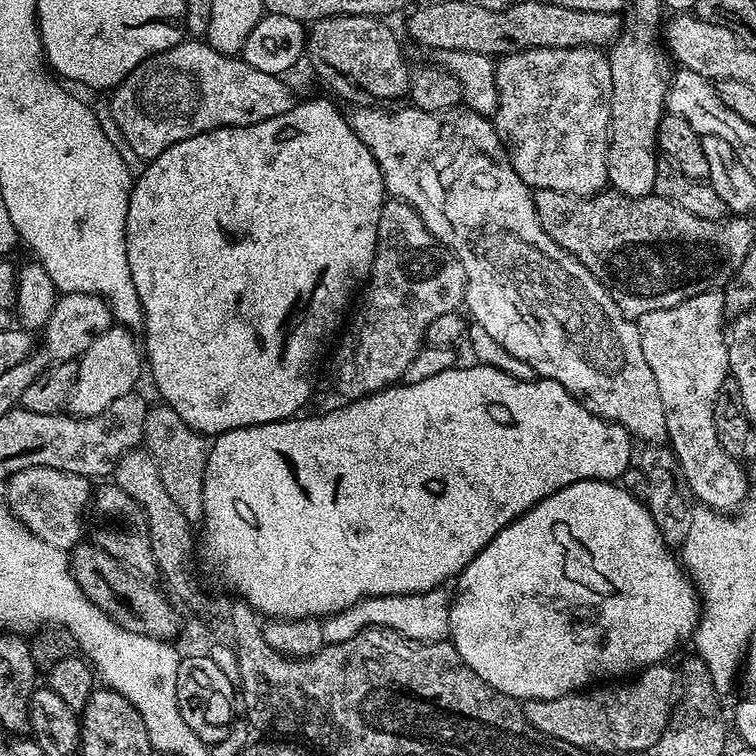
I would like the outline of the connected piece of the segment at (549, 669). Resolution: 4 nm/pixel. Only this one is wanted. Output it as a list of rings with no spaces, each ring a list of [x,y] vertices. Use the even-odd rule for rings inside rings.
[[[583,480],[583,481],[582,481],[582,482],[574,482],[574,483],[573,483],[573,484],[571,484],[571,485],[570,485],[570,486],[566,486],[566,487],[565,487],[565,488],[563,488],[563,489],[562,489],[562,490],[558,490],[558,491],[557,491],[557,492],[555,492],[555,493],[554,493],[554,494],[550,494],[550,498],[546,498],[546,499],[545,499],[545,500],[543,500],[543,501],[542,501],[542,502],[538,502],[538,503],[537,503],[537,504],[535,504],[535,505],[534,505],[534,506],[533,506],[533,508],[532,508],[532,509],[531,509],[531,510],[529,510],[529,512],[527,512],[527,513],[526,513],[526,514],[522,514],[522,515],[521,515],[521,516],[520,516],[520,517],[519,517],[519,518],[518,518],[518,519],[516,519],[516,520],[515,520],[515,522],[513,522],[513,524],[508,524],[508,525],[507,525],[507,526],[505,526],[505,527],[504,527],[504,529],[502,529],[502,531],[501,531],[501,532],[500,532],[500,533],[498,533],[498,535],[496,535],[496,537],[495,537],[495,538],[493,538],[493,539],[492,539],[492,541],[491,541],[491,542],[489,542],[489,543],[488,543],[488,545],[487,545],[487,546],[485,546],[485,548],[484,548],[484,549],[482,549],[482,551],[480,551],[480,552],[479,552],[479,553],[478,553],[478,555],[476,555],[476,557],[475,557],[475,558],[473,558],[473,559],[472,559],[472,560],[471,560],[471,562],[469,562],[469,564],[468,564],[468,565],[467,565],[467,566],[466,566],[466,567],[465,567],[465,568],[464,568],[464,569],[463,569],[463,570],[461,570],[461,571],[460,571],[460,574],[459,574],[459,577],[458,577],[458,579],[457,579],[457,580],[456,580],[456,581],[455,581],[455,584],[456,584],[456,583],[457,583],[457,584],[456,584],[456,592],[455,592],[455,588],[454,588],[454,595],[453,595],[453,596],[452,596],[452,597],[451,597],[451,600],[450,600],[450,622],[449,622],[449,623],[448,623],[448,631],[449,631],[449,633],[450,633],[450,642],[451,642],[451,644],[453,644],[453,645],[454,645],[454,647],[455,647],[455,648],[456,648],[456,649],[457,649],[457,650],[458,650],[458,654],[459,654],[459,655],[460,655],[460,657],[461,657],[461,658],[462,658],[462,662],[466,662],[466,666],[470,666],[470,670],[474,670],[474,674],[478,674],[478,678],[482,678],[482,682],[486,682],[486,683],[487,683],[487,684],[489,684],[489,685],[490,685],[490,686],[494,686],[494,690],[498,690],[498,691],[499,691],[499,692],[501,692],[501,693],[502,693],[502,694],[506,694],[506,695],[507,695],[507,696],[510,696],[510,697],[512,697],[512,699],[513,699],[513,700],[515,700],[515,701],[517,701],[517,702],[527,702],[527,701],[529,701],[529,700],[553,700],[553,699],[554,699],[554,698],[562,698],[562,697],[563,697],[563,696],[570,696],[570,695],[573,695],[573,694],[576,694],[576,693],[579,693],[579,692],[580,692],[580,691],[581,691],[581,690],[584,690],[584,689],[587,689],[587,688],[588,688],[588,687],[589,687],[589,686],[592,686],[592,685],[595,685],[595,684],[596,684],[596,683],[597,683],[597,682],[608,682],[608,681],[611,681],[611,680],[608,680],[608,679],[610,679],[610,678],[611,678],[611,676],[620,676],[620,677],[616,677],[616,678],[628,678],[628,677],[631,677],[631,676],[632,676],[632,675],[633,675],[633,674],[639,674],[639,673],[641,673],[641,672],[643,672],[643,671],[644,671],[644,669],[645,669],[645,668],[649,668],[649,666],[651,666],[651,665],[652,665],[652,664],[663,664],[663,663],[665,663],[665,661],[667,661],[667,660],[668,660],[668,659],[669,659],[669,658],[668,658],[668,657],[667,657],[667,656],[668,656],[668,655],[670,655],[670,654],[671,654],[671,652],[672,652],[672,651],[674,651],[674,650],[675,650],[675,648],[676,648],[676,647],[678,647],[678,646],[679,646],[679,644],[680,644],[680,643],[682,643],[682,642],[683,642],[683,640],[684,640],[684,639],[686,639],[686,638],[687,638],[687,636],[688,636],[688,639],[689,639],[689,637],[691,637],[691,636],[692,636],[692,635],[693,635],[693,633],[695,633],[695,630],[696,630],[696,624],[697,624],[697,623],[698,623],[698,621],[700,621],[700,601],[699,601],[699,599],[698,599],[698,597],[697,597],[697,595],[696,595],[696,585],[695,585],[695,584],[693,584],[693,583],[692,583],[692,581],[691,581],[691,580],[689,580],[689,579],[688,579],[688,574],[687,574],[687,572],[685,572],[685,571],[684,571],[684,569],[683,569],[683,567],[682,567],[682,564],[681,564],[681,561],[680,561],[680,560],[679,560],[679,559],[677,559],[677,557],[676,557],[676,560],[675,560],[675,558],[674,558],[674,557],[672,557],[672,556],[675,556],[675,555],[674,555],[674,552],[673,552],[673,549],[671,549],[671,548],[669,548],[669,546],[668,546],[668,544],[667,544],[667,543],[666,543],[666,542],[665,542],[665,541],[664,541],[664,539],[663,539],[663,538],[662,538],[662,534],[661,534],[661,533],[660,533],[660,531],[659,531],[659,530],[658,530],[658,526],[654,526],[654,518],[653,518],[653,517],[652,517],[652,515],[651,515],[651,514],[650,514],[650,510],[649,510],[649,509],[648,509],[648,506],[647,506],[647,503],[645,503],[645,501],[643,501],[643,500],[635,500],[635,498],[633,498],[633,497],[632,497],[632,495],[630,495],[630,494],[629,494],[629,493],[628,493],[628,491],[627,491],[627,490],[626,490],[626,489],[624,489],[624,488],[621,488],[621,487],[620,487],[620,485],[619,485],[619,483],[616,483],[616,482],[609,482],[609,481],[606,481],[606,480]]]

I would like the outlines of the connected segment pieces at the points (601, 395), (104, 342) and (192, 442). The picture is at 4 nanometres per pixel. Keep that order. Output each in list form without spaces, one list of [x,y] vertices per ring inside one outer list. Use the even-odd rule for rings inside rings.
[[[377,106],[375,108],[357,107],[353,112],[356,113],[351,114],[350,123],[354,134],[358,134],[358,138],[366,146],[366,150],[370,150],[370,154],[374,156],[374,162],[378,162],[387,195],[397,200],[405,200],[422,218],[426,230],[430,230],[430,234],[460,260],[466,278],[464,304],[466,309],[468,308],[467,315],[469,317],[472,315],[471,319],[478,326],[482,326],[487,334],[490,334],[499,345],[504,346],[514,358],[521,359],[522,362],[532,366],[537,377],[558,382],[586,410],[590,410],[596,416],[601,416],[603,420],[609,420],[622,426],[637,441],[644,440],[640,442],[648,444],[661,443],[668,434],[666,410],[662,410],[662,394],[658,394],[658,382],[654,382],[654,374],[646,362],[646,354],[642,354],[642,338],[636,329],[635,319],[624,315],[623,310],[610,298],[610,294],[596,281],[594,274],[585,264],[578,262],[573,256],[569,256],[565,248],[558,247],[548,237],[546,230],[542,230],[542,226],[538,222],[536,207],[532,201],[533,189],[529,188],[526,182],[522,182],[522,178],[518,178],[514,166],[508,160],[504,145],[500,143],[495,123],[487,116],[480,116],[476,112],[467,110],[424,112],[420,108],[405,106],[405,108],[398,109],[397,112],[388,113],[388,110]]]
[[[113,326],[106,329],[94,343],[90,350],[80,356],[76,364],[76,381],[72,393],[68,396],[67,411],[74,416],[93,416],[102,414],[110,402],[118,402],[126,394],[130,394],[140,380],[142,372],[142,348],[131,331],[123,326]]]
[[[160,402],[149,407],[144,423],[143,447],[154,458],[158,466],[158,475],[162,477],[162,486],[166,486],[166,494],[174,498],[178,510],[186,514],[188,523],[196,526],[204,519],[204,471],[208,461],[209,441],[201,433],[196,432],[167,404]]]

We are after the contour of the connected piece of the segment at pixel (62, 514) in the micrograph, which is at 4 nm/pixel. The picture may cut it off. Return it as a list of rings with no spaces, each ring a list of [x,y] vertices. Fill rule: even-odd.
[[[30,466],[30,470],[9,476],[6,487],[8,503],[16,519],[25,524],[42,542],[55,548],[71,550],[85,539],[84,515],[87,512],[89,515],[90,505],[94,500],[94,484],[89,477],[70,474],[66,470],[54,470],[50,466]]]

